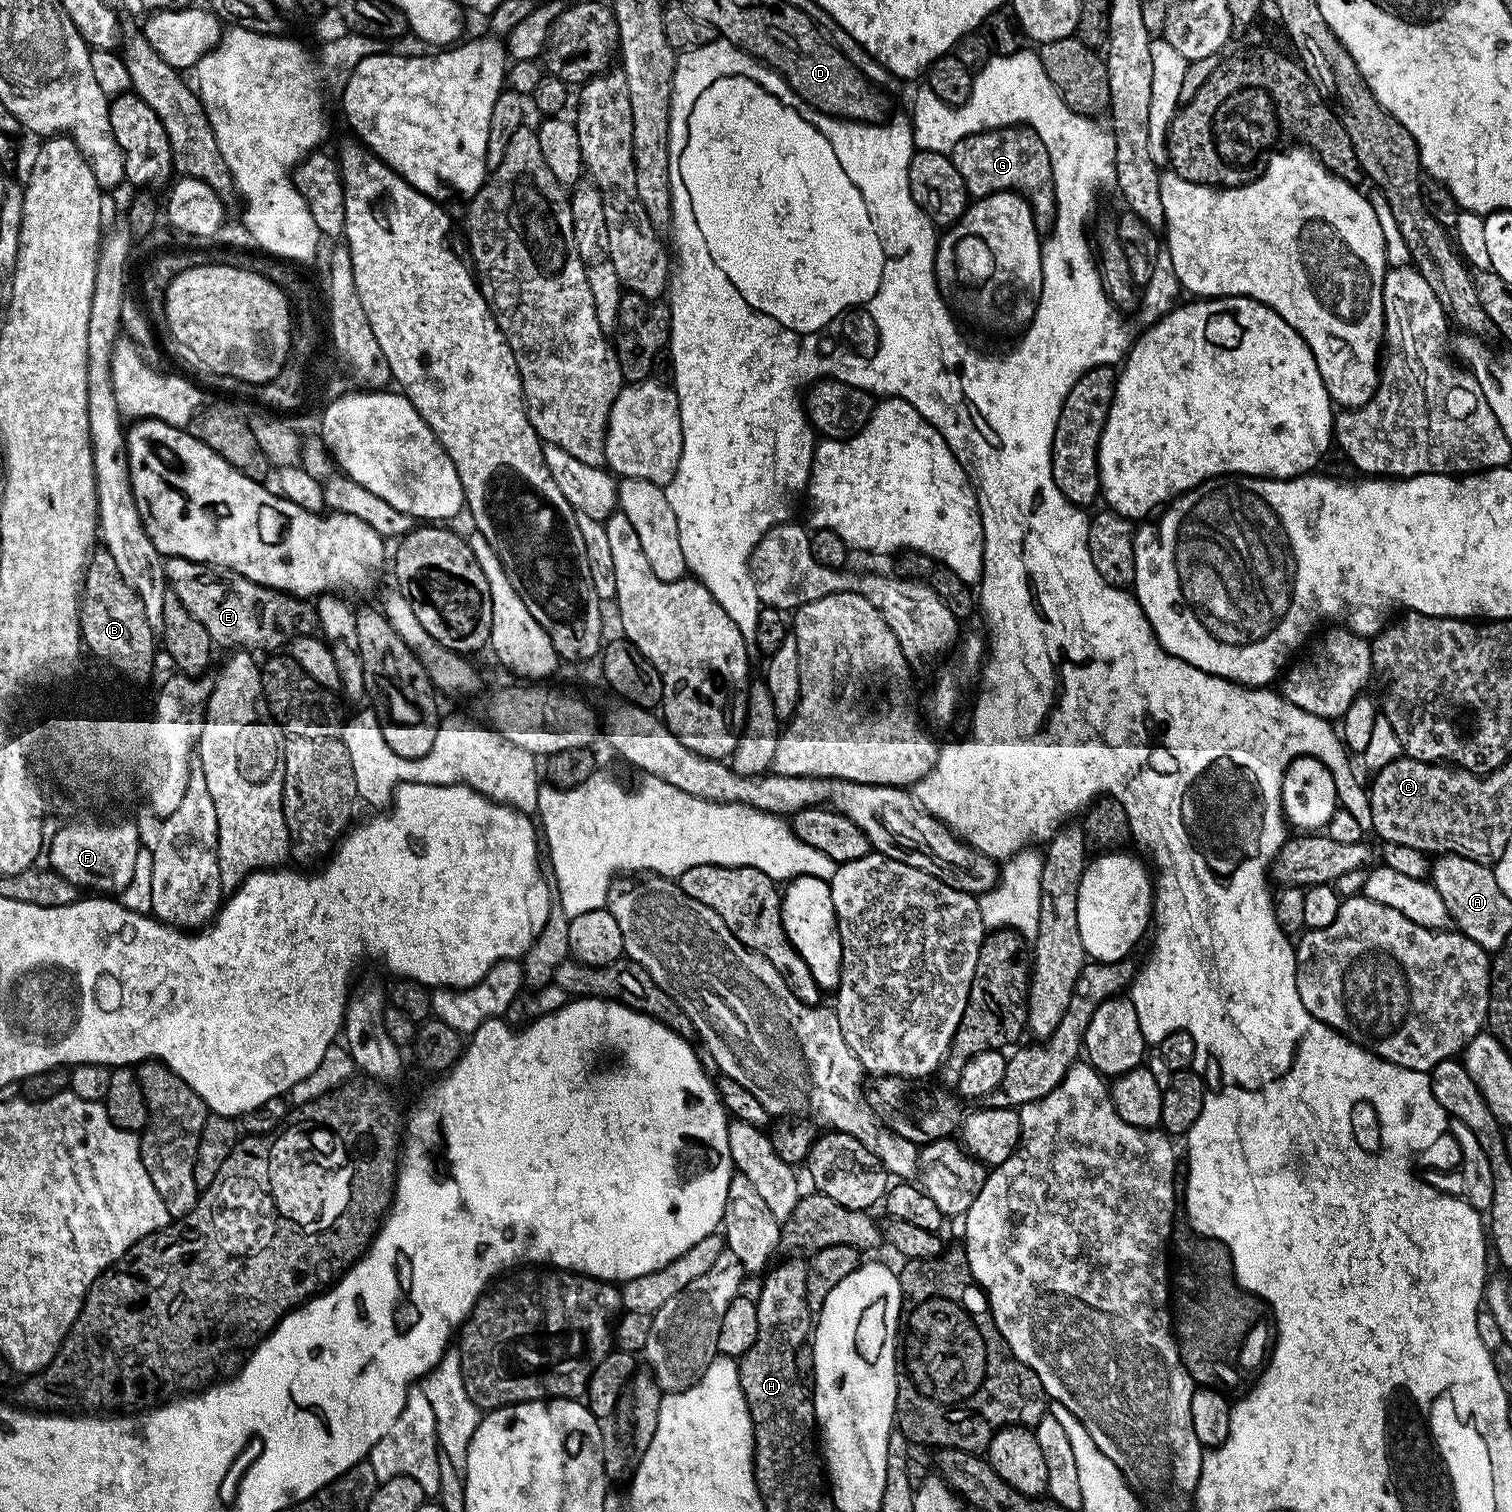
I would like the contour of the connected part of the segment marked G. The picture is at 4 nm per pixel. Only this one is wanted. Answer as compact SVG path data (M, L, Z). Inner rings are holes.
M1023 126L1009 128L995 128L992 131L975 133L962 138L951 152L951 158L958 174L962 174L962 182L966 182L968 195L972 198L989 196L995 192L1018 192L1028 201L1032 208L1032 219L1036 222L1037 229L1045 230L1051 224L1057 223L1056 219L1056 183L1052 177L1050 156L1046 152L1042 139L1031 129Z

